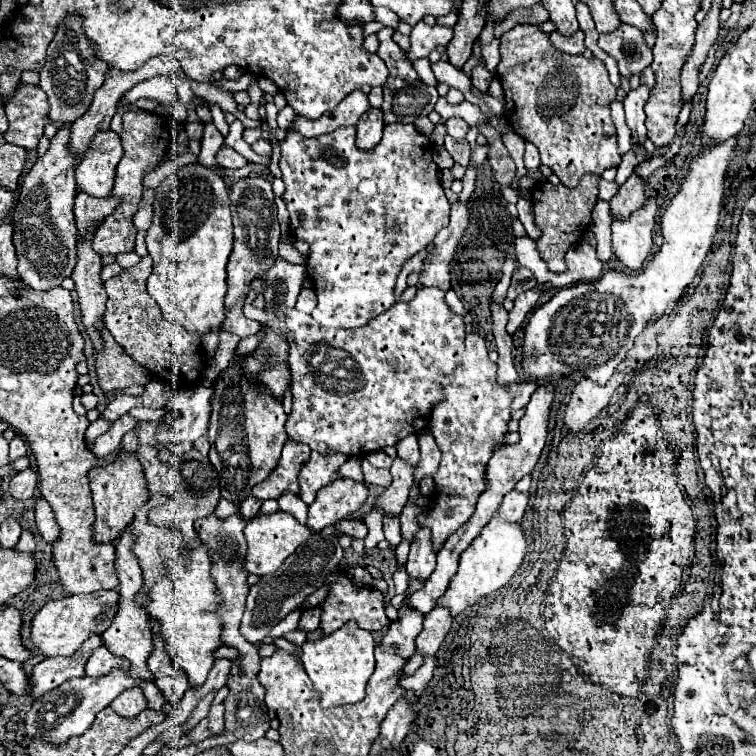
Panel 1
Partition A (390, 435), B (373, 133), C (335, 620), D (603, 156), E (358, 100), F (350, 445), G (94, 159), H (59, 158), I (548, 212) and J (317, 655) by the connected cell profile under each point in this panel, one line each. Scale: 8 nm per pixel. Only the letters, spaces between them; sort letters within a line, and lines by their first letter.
A F
B
C
D
E
G
H
I
J

